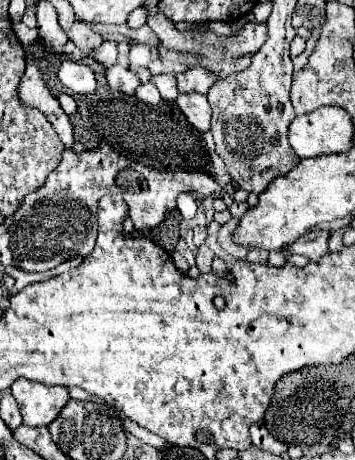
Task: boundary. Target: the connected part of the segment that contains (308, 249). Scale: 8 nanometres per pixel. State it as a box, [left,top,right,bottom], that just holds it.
[284,230,330,262]

